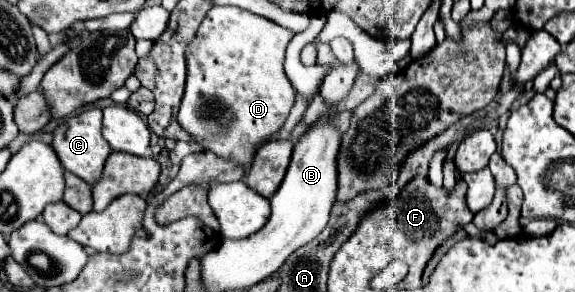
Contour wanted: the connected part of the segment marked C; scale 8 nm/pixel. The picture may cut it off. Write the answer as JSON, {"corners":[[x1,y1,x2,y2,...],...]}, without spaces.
{"corners":[[89,109,83,111,71,119,67,119,65,123,61,123,55,131,53,131,53,149,57,151,59,161,63,163,63,167,71,173,75,173,77,177,81,177,85,183,95,185,97,179,101,179,103,175,103,165,111,153,109,143,103,139,101,135,101,123,103,123,103,115,101,109]]}

